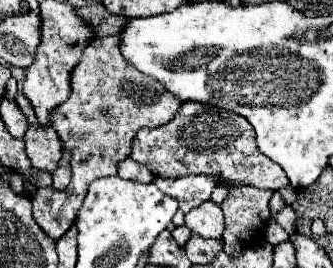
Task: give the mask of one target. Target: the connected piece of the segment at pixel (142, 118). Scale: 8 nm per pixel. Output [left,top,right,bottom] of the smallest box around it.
[32,35,180,239]

